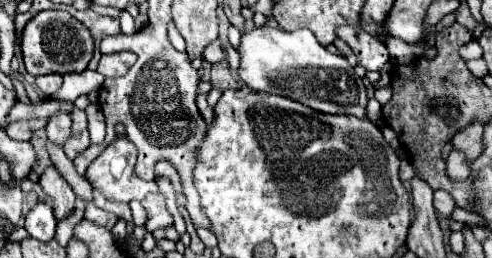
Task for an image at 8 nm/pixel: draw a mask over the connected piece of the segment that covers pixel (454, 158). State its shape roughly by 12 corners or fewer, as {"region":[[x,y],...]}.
{"region":[[452,149],[446,159],[452,181],[464,181],[472,163],[460,149]]}

